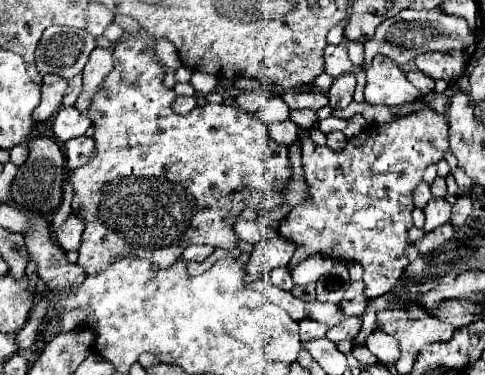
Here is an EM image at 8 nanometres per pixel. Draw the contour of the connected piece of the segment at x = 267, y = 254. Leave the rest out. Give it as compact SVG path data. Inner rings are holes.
M282 236L262 240L254 246L254 250L250 254L250 260L246 264L246 272L250 276L262 276L264 272L270 272L274 268L288 266L294 250L296 250L294 242L290 242Z

